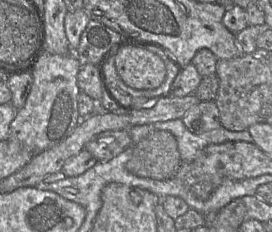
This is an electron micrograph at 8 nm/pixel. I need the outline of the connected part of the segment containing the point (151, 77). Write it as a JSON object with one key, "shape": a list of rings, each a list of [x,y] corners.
{"shape":[[[123,46],[114,55],[114,63],[119,77],[132,89],[156,89],[166,78],[161,57],[140,46]]]}

